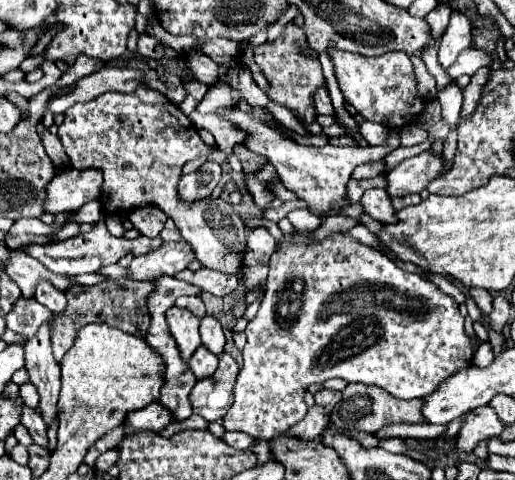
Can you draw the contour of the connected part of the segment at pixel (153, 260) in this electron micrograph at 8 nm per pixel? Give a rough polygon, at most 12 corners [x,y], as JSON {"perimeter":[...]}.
{"perimeter":[[186,241],[134,257],[130,267],[106,265],[106,279],[154,281],[194,261]]}

